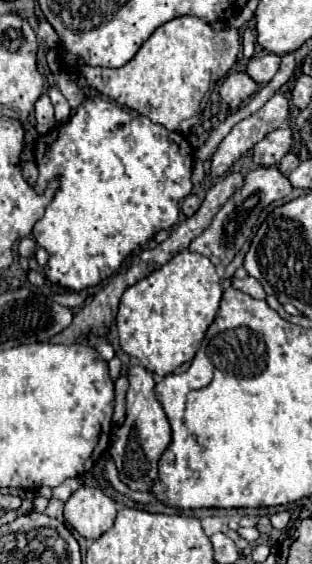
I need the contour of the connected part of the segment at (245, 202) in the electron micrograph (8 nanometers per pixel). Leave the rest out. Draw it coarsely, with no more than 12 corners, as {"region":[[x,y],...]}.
{"region":[[258,167],[190,251],[228,265],[258,213],[292,191],[278,167]]}

